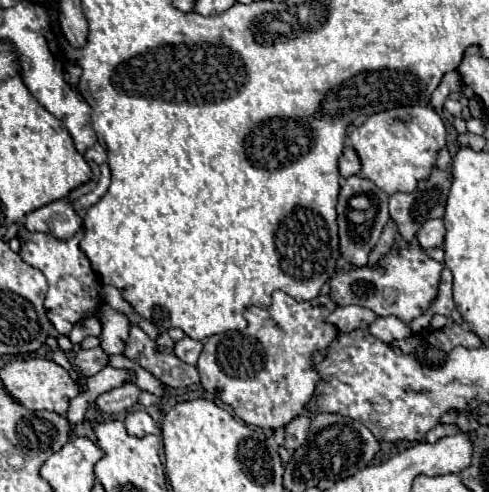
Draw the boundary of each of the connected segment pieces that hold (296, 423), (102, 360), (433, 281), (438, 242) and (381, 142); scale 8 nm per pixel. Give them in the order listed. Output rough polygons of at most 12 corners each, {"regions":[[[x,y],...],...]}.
{"regions":[[[299,415],[285,425],[289,451],[299,449],[307,439],[311,419]],[[101,347],[81,349],[75,357],[83,377],[109,365]],[[393,247],[375,267],[331,277],[337,305],[419,317],[443,263]],[[443,219],[425,221],[415,237],[423,249],[441,247]],[[397,107],[349,131],[359,177],[411,193],[445,147],[431,107]]]}

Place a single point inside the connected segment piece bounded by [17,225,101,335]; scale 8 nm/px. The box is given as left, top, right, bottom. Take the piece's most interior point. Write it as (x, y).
(73, 295)

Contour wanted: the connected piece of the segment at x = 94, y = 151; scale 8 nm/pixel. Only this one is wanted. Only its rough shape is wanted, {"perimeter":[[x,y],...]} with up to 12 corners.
{"perimeter":[[96,143],[85,152],[86,160],[102,165],[107,151]]}

